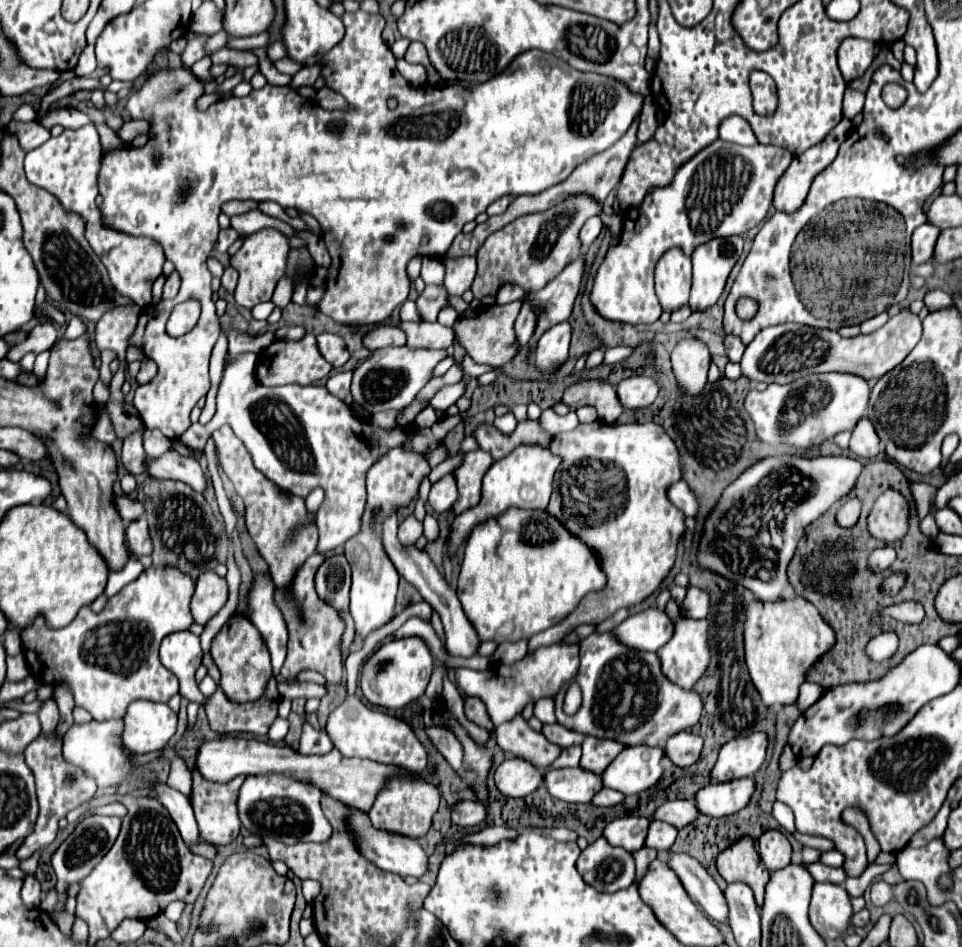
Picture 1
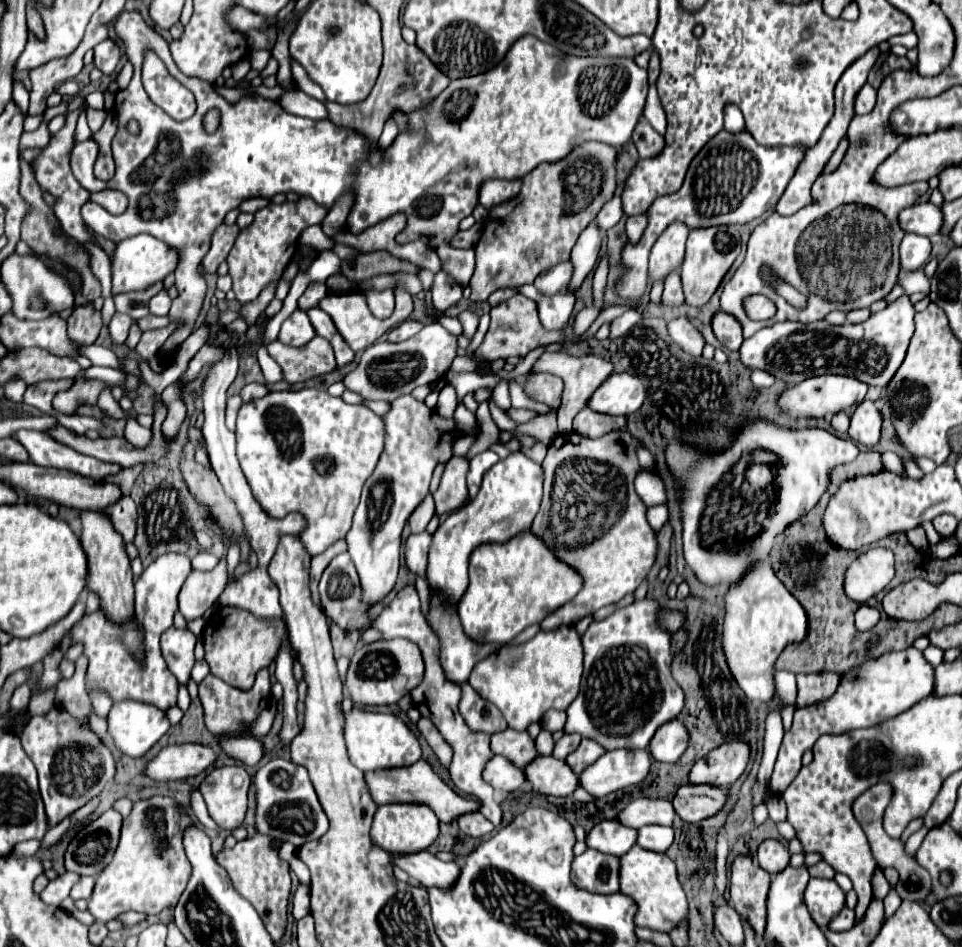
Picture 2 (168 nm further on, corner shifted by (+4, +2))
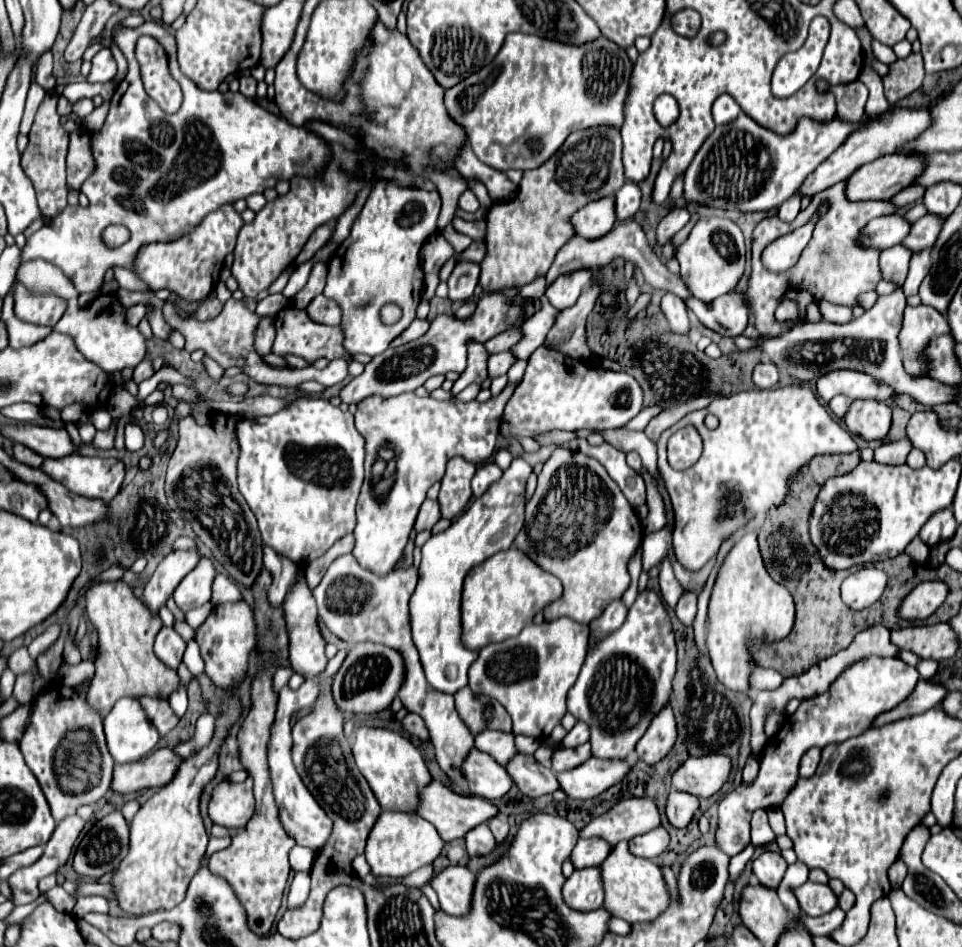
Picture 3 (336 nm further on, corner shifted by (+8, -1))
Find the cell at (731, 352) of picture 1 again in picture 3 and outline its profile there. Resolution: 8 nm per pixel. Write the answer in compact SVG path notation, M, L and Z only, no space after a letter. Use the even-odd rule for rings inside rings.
M727 293L717 297L711 303L699 301L699 299L685 299L687 309L691 309L697 319L711 331L725 335L725 337L737 337L745 331L749 311L743 303L741 293Z

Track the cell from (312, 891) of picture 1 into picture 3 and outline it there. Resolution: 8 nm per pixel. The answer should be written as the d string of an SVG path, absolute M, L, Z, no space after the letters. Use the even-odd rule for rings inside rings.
M295 845L291 849L291 855L289 855L289 861L291 861L291 869L293 871L309 871L311 869L311 851L305 849L305 847L299 847Z

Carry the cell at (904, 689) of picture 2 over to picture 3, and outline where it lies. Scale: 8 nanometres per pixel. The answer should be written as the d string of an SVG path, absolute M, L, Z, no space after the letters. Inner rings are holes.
M867 657L845 669L831 683L827 693L801 701L799 709L793 715L785 717L785 723L777 731L777 735L767 741L761 753L759 775L753 785L741 785L721 799L717 845L727 855L739 853L751 841L751 813L759 807L777 807L785 801L787 793L791 793L799 779L799 759L809 747L841 743L867 731L881 713L887 713L889 709L895 709L901 701L905 701L913 693L917 681L917 669L909 667L897 657Z

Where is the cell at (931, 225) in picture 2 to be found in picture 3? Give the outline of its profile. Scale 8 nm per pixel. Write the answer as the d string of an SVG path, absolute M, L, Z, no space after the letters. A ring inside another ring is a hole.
M899 213L877 217L869 221L867 227L861 231L861 241L871 247L887 249L903 243L903 239L909 235L909 229L911 229L911 223Z

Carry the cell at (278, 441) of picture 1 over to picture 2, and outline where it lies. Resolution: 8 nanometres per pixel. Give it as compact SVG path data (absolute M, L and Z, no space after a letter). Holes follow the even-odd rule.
M317 388L269 392L265 398L241 406L235 434L241 470L267 516L285 518L291 512L299 512L307 522L299 532L299 540L311 556L321 554L333 542L347 536L361 496L361 486L373 472L385 440L383 422L377 414L361 404L345 404L341 398L329 396L325 390Z

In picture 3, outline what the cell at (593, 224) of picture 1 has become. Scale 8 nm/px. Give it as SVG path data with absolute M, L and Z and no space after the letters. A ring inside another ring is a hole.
M627 181L617 193L615 193L615 213L617 221L631 219L641 203L641 191L633 181Z

